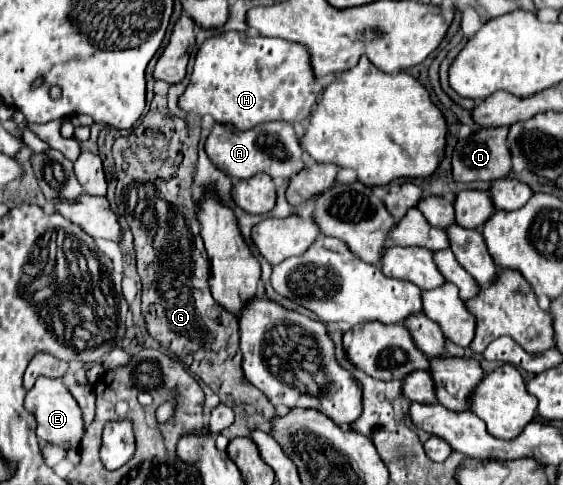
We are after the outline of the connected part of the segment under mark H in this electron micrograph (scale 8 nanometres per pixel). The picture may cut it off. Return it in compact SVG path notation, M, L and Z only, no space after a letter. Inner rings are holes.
M222 32L210 40L206 40L194 62L194 70L190 76L190 84L186 92L180 96L180 108L188 114L210 114L220 124L232 124L238 130L250 130L256 124L264 122L302 122L312 114L312 106L322 92L322 86L316 82L310 64L310 52L306 46L296 42L288 42L282 38L264 38L254 36L242 40L240 32Z

